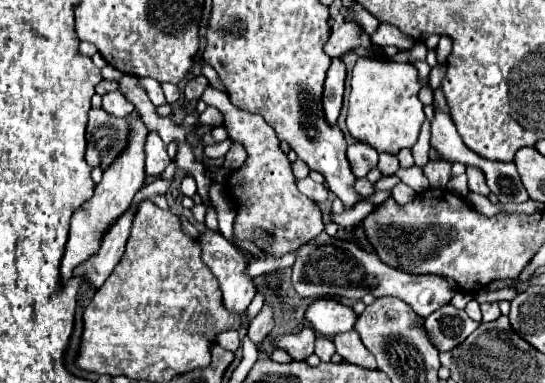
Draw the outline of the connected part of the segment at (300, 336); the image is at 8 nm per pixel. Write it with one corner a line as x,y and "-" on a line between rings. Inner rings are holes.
302,328
298,334
280,334
272,340
274,348
280,348
292,356
292,360
306,360
314,354
316,332
312,328

